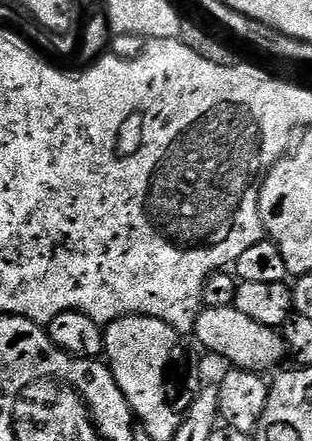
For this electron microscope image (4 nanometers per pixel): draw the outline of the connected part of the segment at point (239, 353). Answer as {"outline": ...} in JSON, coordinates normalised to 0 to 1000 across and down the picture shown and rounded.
{"outline":[[[747,692],[731,696],[651,698],[622,735],[619,762],[673,800],[715,810],[728,830],[753,837],[795,837],[808,846],[840,846],[875,828],[907,825],[904,807],[920,807],[923,794],[907,757],[872,741],[846,741],[846,732],[817,732],[795,714],[756,705]]]}

